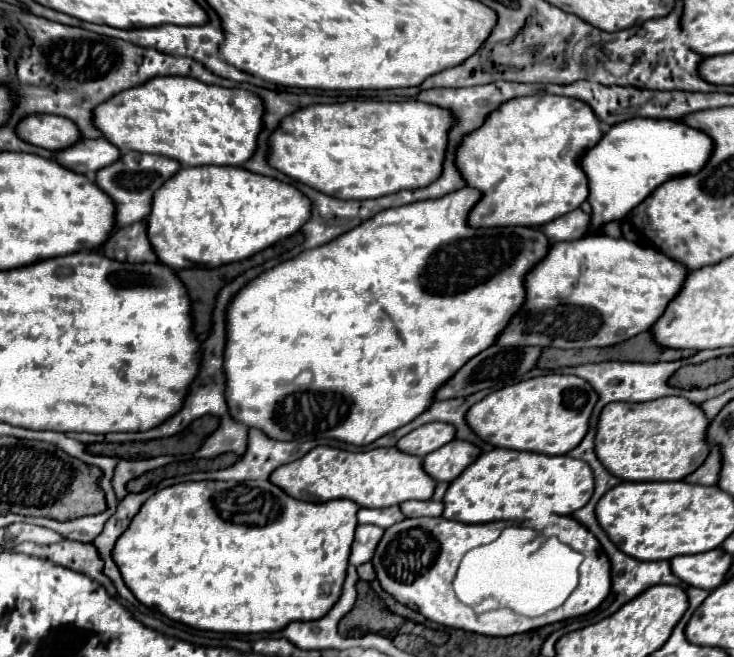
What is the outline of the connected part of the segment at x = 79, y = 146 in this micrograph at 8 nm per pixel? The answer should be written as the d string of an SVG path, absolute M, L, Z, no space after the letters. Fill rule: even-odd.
M97 138L97 140L79 140L71 148L61 150L57 154L57 162L73 172L93 176L101 168L117 162L117 156L121 156L117 146L113 146L105 138Z

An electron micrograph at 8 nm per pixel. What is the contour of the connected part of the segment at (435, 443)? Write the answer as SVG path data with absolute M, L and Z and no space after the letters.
M431 422L431 424L425 424L425 426L409 432L407 436L403 436L397 442L397 448L401 452L407 452L407 454L413 454L413 456L421 456L423 458L429 452L445 446L453 438L455 438L455 428L451 424Z

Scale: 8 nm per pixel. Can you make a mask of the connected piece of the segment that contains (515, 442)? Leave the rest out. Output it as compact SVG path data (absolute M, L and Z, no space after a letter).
M545 374L491 392L467 412L467 424L479 438L483 438L494 447L529 450L539 454L567 454L585 438L595 402L597 392L587 380L581 380L579 376L571 374Z

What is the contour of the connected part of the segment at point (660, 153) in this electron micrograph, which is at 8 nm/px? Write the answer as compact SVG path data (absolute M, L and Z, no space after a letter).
M633 118L627 122L621 122L617 126L611 126L599 144L591 148L583 158L583 170L589 178L589 204L593 208L591 222L595 226L603 226L613 220L625 218L637 204L641 204L659 184L667 182L669 178L683 176L683 174L697 174L711 158L715 144L713 138L705 132L685 126L681 120L641 120Z

